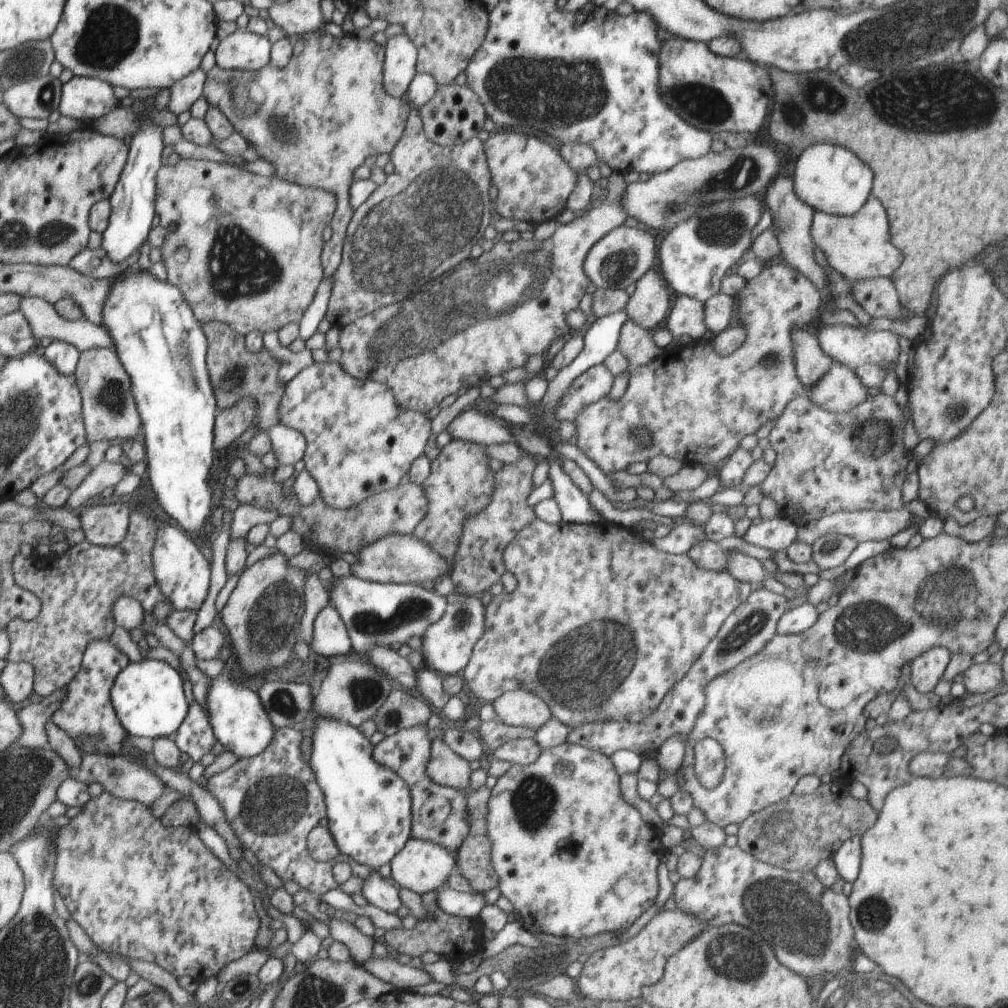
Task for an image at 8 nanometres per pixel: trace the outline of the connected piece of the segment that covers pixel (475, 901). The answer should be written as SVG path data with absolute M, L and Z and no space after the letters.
M443 886L437 894L438 907L453 916L476 919L488 905L485 894L478 892L457 893L448 886Z

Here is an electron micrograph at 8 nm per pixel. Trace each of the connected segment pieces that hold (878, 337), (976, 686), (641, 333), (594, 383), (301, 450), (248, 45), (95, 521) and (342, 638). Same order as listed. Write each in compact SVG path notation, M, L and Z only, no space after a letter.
M834 324L819 329L818 343L822 351L834 362L838 362L852 369L856 369L860 365L878 364L889 365L897 362L898 356L901 352L899 346L899 335L890 330L882 332L866 333L854 326L848 324Z
M984 662L984 664L973 664L964 673L964 685L967 692L977 695L990 692L998 688L1003 682L1003 667L994 662Z
M629 319L622 326L618 349L629 361L631 370L656 361L665 351L655 344L653 332L641 328Z
M604 363L581 373L557 402L554 419L557 418L558 424L565 421L576 423L582 410L609 394L614 379Z
M278 424L266 432L269 434L272 451L279 465L295 465L298 461L303 460L307 441L297 429Z
M238 29L226 36L216 50L216 65L223 69L260 71L270 64L273 44L267 36Z
M96 504L81 512L86 541L98 547L116 547L129 532L131 504Z
M332 605L326 606L314 622L311 650L331 660L349 657L353 645L340 614Z

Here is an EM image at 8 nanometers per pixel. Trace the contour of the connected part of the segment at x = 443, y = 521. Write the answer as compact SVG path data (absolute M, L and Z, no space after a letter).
M452 439L442 448L440 455L431 462L431 474L422 484L429 510L426 517L412 532L444 557L453 570L456 548L463 530L464 520L479 513L491 500L494 491L494 472L489 468L484 446L461 439Z

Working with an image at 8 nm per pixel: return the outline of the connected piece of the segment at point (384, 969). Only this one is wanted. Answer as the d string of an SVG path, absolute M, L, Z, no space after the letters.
M372 955L360 966L380 981L392 984L399 991L413 992L414 988L424 986L433 980L432 976L422 968L400 964L391 955L386 956L386 958L375 958Z

